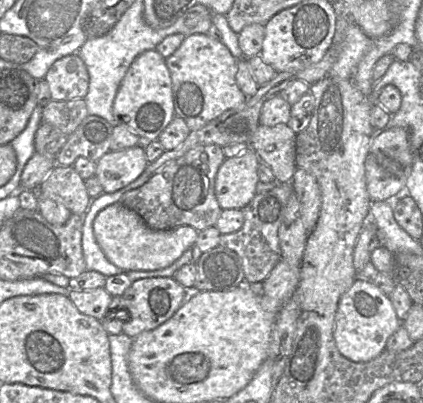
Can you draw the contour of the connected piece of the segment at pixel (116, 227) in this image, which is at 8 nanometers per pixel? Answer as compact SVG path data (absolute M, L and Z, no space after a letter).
M120 202L107 206L97 214L93 221L93 232L106 258L123 272L166 268L187 249L191 249L198 236L198 231L188 225L169 230L152 229L138 213Z

